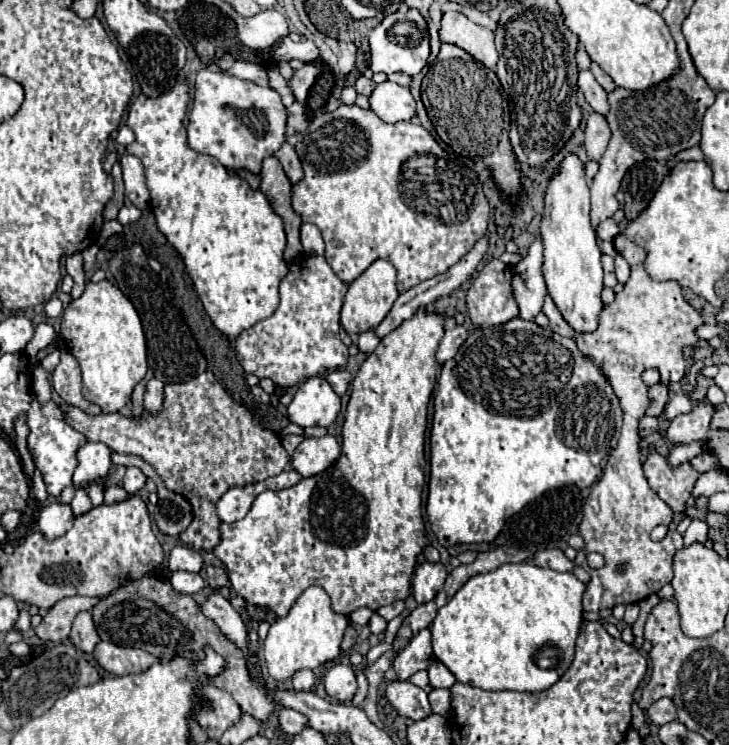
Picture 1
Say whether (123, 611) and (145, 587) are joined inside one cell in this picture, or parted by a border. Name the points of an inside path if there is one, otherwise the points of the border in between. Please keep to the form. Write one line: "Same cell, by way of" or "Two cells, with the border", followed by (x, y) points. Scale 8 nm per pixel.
Same cell, by way of (132, 598)

